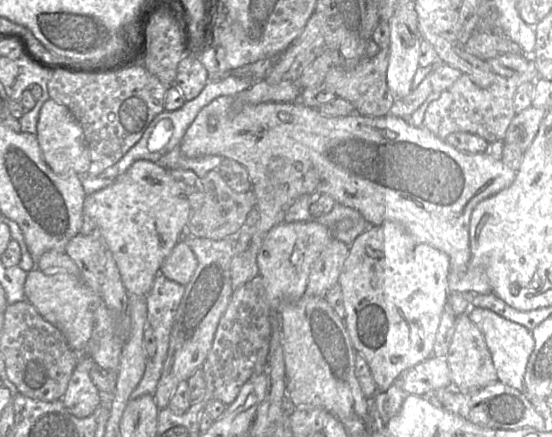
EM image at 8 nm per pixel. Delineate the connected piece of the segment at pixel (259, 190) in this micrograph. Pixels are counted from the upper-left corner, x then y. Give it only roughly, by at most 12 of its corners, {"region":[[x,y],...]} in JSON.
{"region":[[213,99],[189,158],[248,171],[234,289],[303,194],[446,253],[490,293],[471,216],[517,171],[389,113]]}

